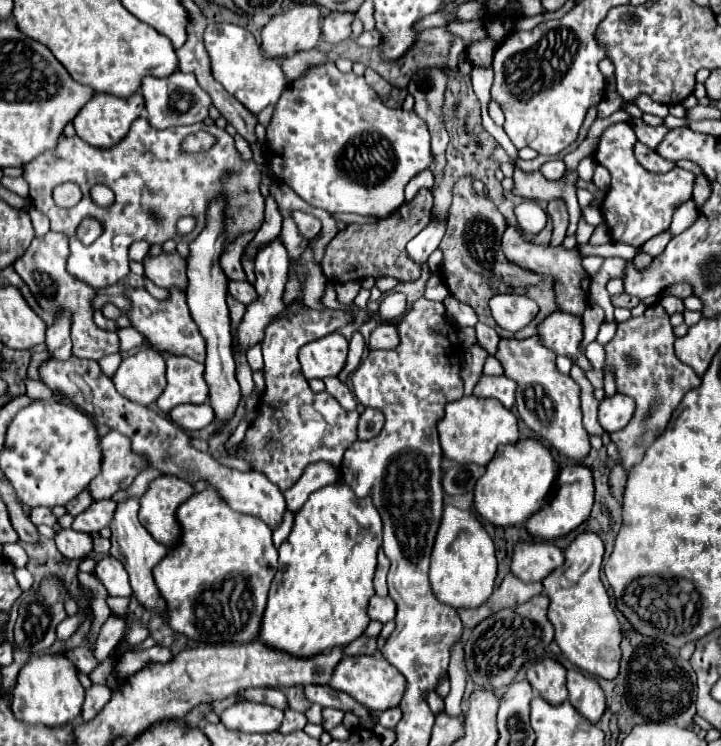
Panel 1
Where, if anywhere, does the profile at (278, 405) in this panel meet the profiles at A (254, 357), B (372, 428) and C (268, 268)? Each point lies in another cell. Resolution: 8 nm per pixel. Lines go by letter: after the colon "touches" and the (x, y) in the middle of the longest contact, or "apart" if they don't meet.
A: touches (262, 356)
B: touches (355, 428)
C: touches (265, 331)

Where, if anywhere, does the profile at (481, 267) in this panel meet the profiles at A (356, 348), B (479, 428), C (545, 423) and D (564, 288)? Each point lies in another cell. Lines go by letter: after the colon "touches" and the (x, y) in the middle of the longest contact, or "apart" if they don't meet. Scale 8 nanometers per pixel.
A: apart
B: apart
C: touches (517, 338)
D: touches (529, 268)

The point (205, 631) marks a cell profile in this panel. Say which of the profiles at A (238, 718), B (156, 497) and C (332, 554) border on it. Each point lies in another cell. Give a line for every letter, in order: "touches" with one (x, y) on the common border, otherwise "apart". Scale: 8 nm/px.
A: apart
B: touches (178, 521)
C: touches (267, 594)

